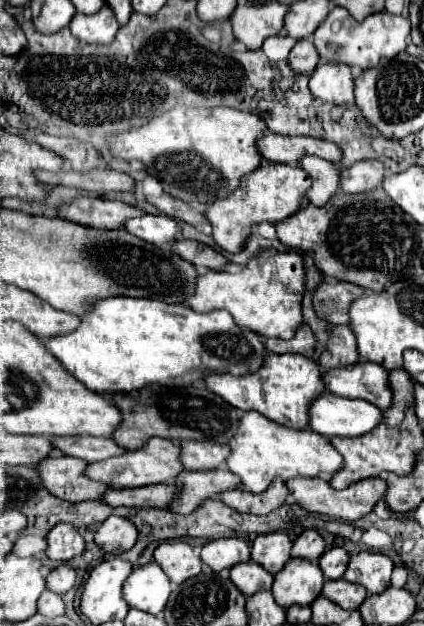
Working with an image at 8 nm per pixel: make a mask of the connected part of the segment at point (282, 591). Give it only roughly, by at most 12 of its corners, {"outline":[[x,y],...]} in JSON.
{"outline":[[290,558],[274,576],[272,594],[282,608],[310,606],[324,574],[306,558]]}

